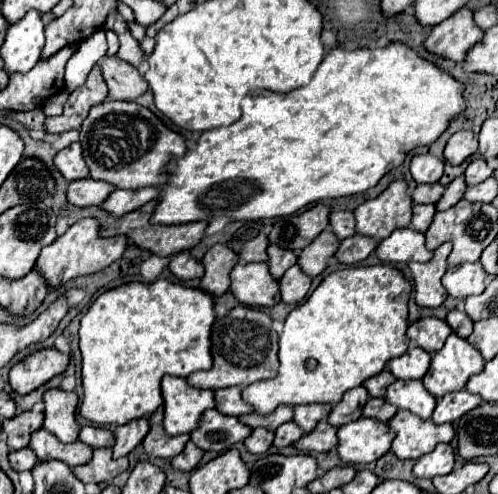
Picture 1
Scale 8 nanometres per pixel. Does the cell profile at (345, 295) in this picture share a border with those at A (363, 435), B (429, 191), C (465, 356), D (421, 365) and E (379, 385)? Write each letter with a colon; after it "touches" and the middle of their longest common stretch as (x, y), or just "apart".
A: apart
B: apart
C: apart
D: touches (397, 356)
E: touches (373, 375)

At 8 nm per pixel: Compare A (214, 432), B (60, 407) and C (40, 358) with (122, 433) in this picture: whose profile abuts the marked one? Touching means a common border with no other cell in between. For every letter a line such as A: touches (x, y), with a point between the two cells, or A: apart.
A: apart
B: apart
C: apart

